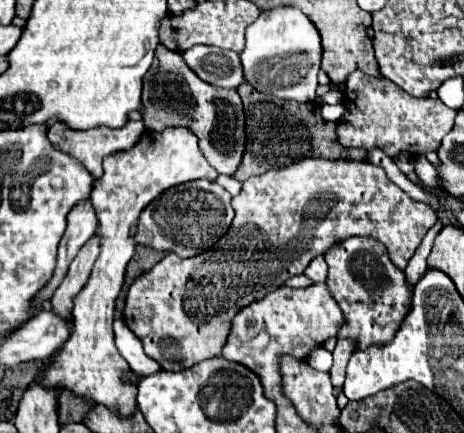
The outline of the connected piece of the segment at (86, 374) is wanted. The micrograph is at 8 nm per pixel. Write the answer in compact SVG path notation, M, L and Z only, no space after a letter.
M176 127L162 133L146 131L136 147L114 153L104 159L104 177L94 183L90 201L98 215L98 235L100 235L100 255L94 263L94 269L74 297L74 331L68 343L52 357L44 369L44 385L54 391L70 391L74 397L88 399L96 405L106 405L116 411L120 417L130 417L136 411L136 381L124 381L124 375L130 375L132 369L120 357L114 343L114 301L124 283L124 271L128 261L134 255L134 233L136 221L144 205L156 199L162 191L188 183L194 179L216 181L218 171L202 157L198 149L198 139L190 129Z

